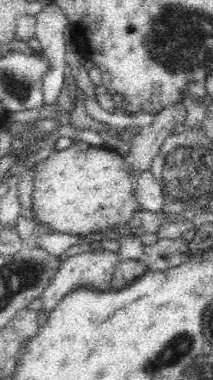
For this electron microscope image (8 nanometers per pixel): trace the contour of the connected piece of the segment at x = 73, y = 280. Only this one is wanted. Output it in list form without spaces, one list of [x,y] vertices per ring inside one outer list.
[[[84,248],[68,254],[58,266],[57,273],[51,278],[50,284],[41,294],[42,309],[40,312],[49,316],[49,312],[68,294],[78,287],[90,287],[98,291],[105,291],[111,288],[113,272],[119,263],[118,255],[110,250],[97,250],[96,248]]]

